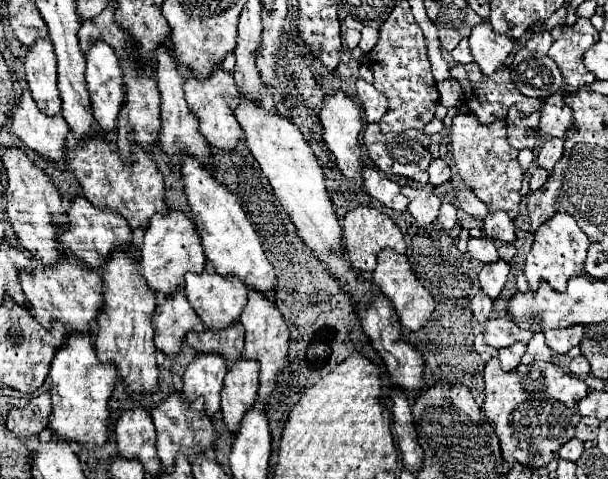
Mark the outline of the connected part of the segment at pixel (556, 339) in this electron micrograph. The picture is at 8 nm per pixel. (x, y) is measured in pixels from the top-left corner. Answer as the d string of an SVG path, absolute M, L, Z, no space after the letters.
M569 325L563 329L549 329L543 331L545 333L545 341L547 345L555 351L555 353L567 353L571 347L579 345L579 325Z

